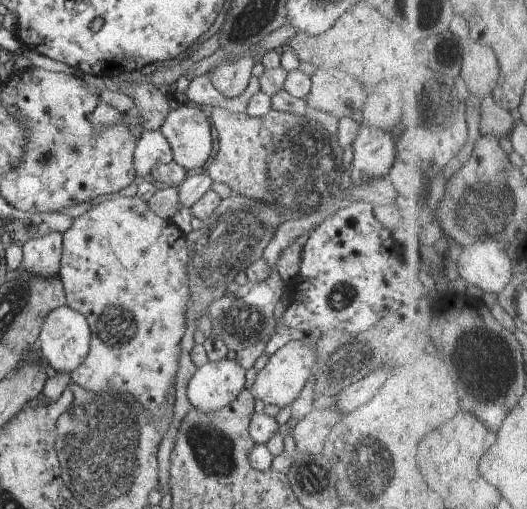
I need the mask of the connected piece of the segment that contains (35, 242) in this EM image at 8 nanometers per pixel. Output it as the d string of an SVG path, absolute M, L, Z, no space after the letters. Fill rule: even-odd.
M51 232L41 238L25 241L21 247L21 268L41 278L55 278L59 274L62 255L62 234Z

